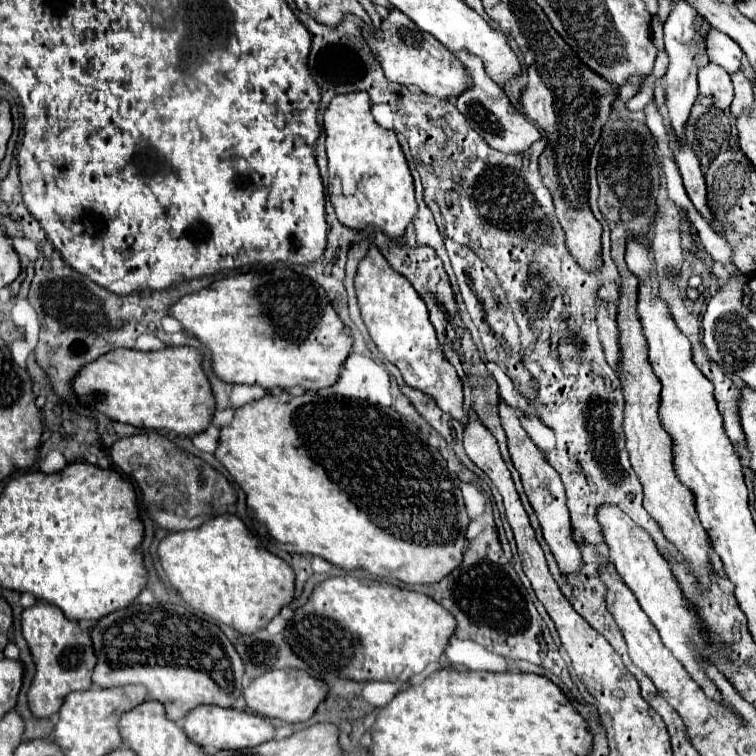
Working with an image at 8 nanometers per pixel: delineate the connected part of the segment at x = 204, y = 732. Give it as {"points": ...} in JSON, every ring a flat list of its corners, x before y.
{"points":[[200,705,192,709,184,717,184,731,196,745,212,745,216,749,246,749,274,739,274,725,270,723,270,719,216,705]]}

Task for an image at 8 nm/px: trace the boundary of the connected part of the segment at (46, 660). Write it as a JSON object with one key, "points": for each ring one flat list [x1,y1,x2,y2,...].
{"points":[[38,601,34,607,22,613,22,633,36,663,36,675,28,691,30,711,36,717,50,717,60,711,60,705,68,693,86,691,92,687,96,655,92,649,90,631,82,629,78,621,66,619,56,605]]}

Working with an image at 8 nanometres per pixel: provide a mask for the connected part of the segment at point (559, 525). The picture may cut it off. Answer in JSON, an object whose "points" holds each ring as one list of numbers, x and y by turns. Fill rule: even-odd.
{"points":[[502,399,498,403,498,411,500,411,502,427,504,427,506,437,508,437,508,449,512,455,512,463,522,477,524,491,530,499,530,505,534,507,534,511,538,515,538,521,540,521,542,531,544,531,544,539,550,545,562,573,578,573,578,569,582,567,582,557,580,557,578,543,572,539,572,525,570,525,570,515,568,515,566,495,564,495,564,485,560,481,560,475,554,471,552,465,548,465,544,453,534,445,530,435,524,431,516,411]]}

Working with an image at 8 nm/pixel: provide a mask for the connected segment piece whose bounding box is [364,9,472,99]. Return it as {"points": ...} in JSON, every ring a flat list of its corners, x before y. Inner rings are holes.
{"points":[[392,9,390,15,382,21,382,39,370,37,368,33,364,35,368,39,372,53,380,61,384,75,390,81,396,81,406,87,416,87,440,99,458,97,458,93,468,91,468,87,472,87,472,77,464,69,464,65,454,57,454,53,450,53,430,33,424,33,422,29,418,29,418,25,414,25,412,19,408,19,398,9]]}

